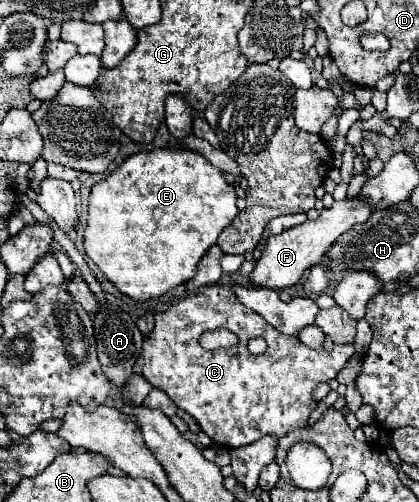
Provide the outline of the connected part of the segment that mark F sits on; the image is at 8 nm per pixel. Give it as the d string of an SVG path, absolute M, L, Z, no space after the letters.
M343 199L339 203L333 203L333 207L329 207L329 209L323 209L315 221L305 221L297 227L285 229L283 233L269 237L261 259L257 261L253 273L249 275L249 281L253 285L269 287L269 289L285 289L285 287L299 283L303 273L309 267L317 265L323 259L323 255L329 251L329 247L345 231L349 231L357 223L365 223L371 217L371 213L373 213L373 209L359 203L357 199Z

